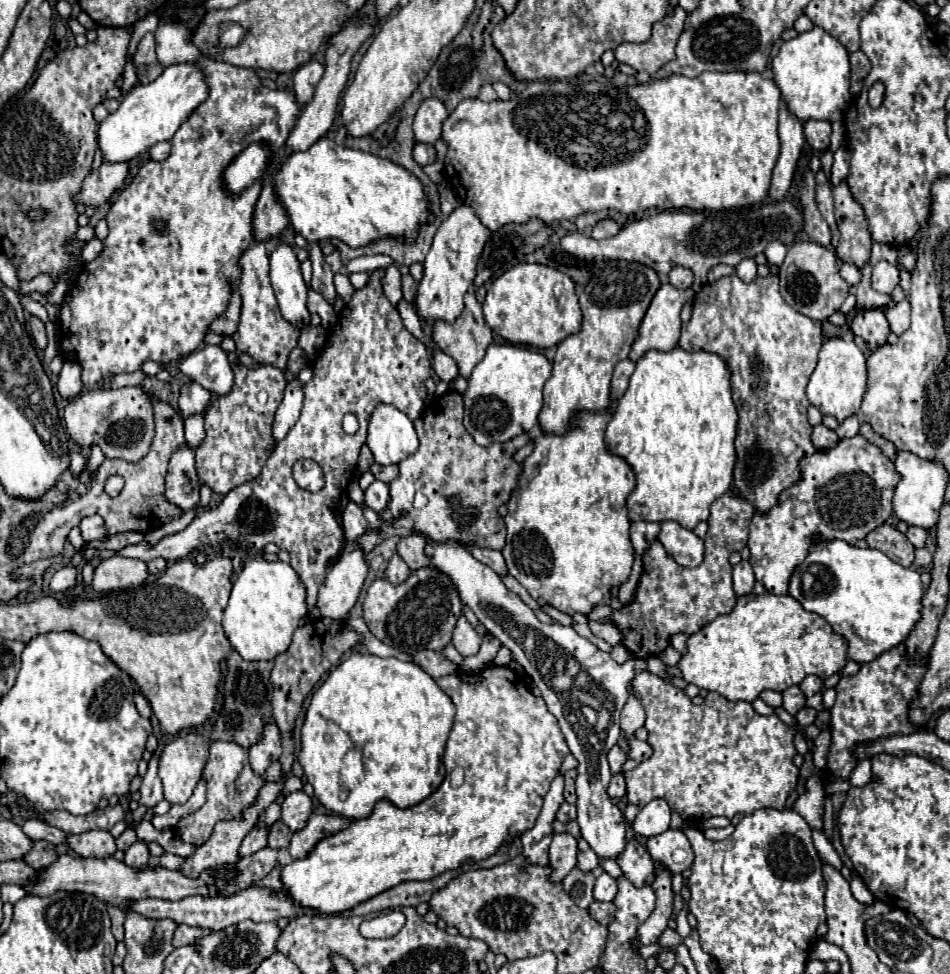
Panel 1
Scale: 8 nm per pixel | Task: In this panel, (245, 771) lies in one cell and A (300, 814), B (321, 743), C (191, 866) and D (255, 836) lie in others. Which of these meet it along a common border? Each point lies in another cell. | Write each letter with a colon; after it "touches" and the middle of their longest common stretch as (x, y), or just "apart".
A: apart
B: apart
C: touches (232, 819)
D: apart

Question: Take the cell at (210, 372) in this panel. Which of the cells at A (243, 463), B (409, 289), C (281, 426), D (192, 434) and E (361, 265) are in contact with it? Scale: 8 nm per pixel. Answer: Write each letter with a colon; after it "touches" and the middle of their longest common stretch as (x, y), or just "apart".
A: touches (230, 387)
B: apart
C: apart
D: apart
E: apart

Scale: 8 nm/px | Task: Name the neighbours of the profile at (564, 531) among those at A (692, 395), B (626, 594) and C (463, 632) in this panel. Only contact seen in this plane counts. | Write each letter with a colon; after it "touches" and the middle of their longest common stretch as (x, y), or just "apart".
A: touches (625, 461)
B: touches (630, 570)
C: apart

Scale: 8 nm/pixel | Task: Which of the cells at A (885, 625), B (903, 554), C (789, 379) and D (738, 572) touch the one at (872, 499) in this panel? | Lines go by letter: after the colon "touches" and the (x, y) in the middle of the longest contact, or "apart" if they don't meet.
A: touches (808, 551)
B: touches (874, 529)
C: touches (790, 485)
D: touches (752, 570)

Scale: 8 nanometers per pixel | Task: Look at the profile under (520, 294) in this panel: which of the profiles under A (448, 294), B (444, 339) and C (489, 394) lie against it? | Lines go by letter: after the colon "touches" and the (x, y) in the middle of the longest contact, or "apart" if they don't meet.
A: apart
B: touches (485, 320)
C: touches (521, 344)

